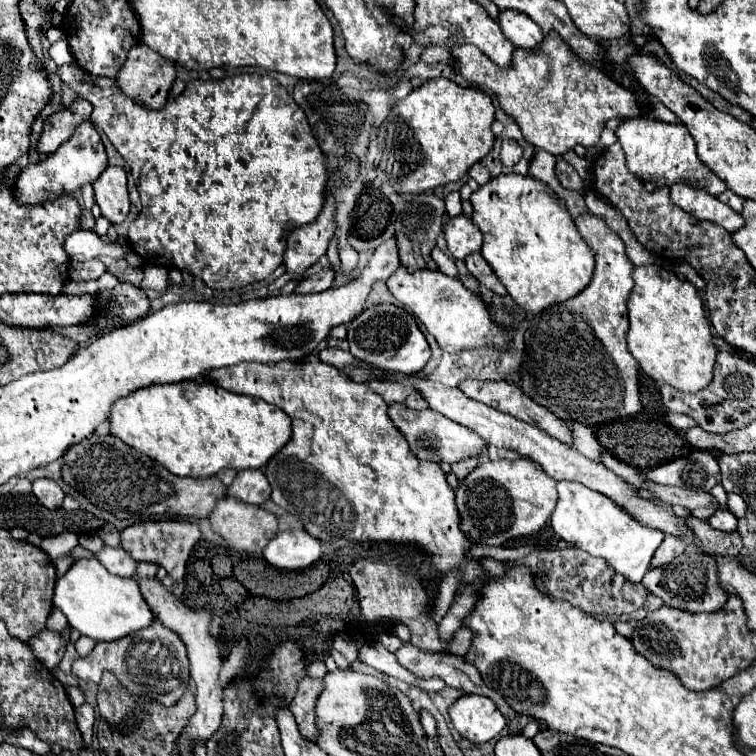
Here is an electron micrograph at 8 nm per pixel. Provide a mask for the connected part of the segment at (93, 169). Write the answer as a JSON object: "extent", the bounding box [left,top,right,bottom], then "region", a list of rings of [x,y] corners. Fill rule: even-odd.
{"extent":[16,121,108,205],"region":[[[84,121],[82,125],[78,125],[70,141],[64,141],[64,145],[60,145],[54,153],[50,153],[40,163],[28,165],[22,169],[22,175],[16,185],[16,191],[18,191],[16,197],[22,203],[34,205],[34,203],[52,199],[56,195],[68,195],[86,183],[94,183],[106,167],[108,167],[108,157],[106,157],[106,149],[100,139],[100,133],[90,121]]]}

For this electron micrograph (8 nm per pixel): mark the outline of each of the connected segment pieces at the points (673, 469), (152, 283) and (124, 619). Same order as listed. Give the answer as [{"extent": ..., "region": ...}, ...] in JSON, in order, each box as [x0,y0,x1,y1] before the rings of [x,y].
[{"extent":[646,451,720,491],"region":[[[694,451],[686,457],[678,457],[668,461],[666,465],[658,465],[646,473],[650,481],[658,481],[660,485],[678,485],[694,491],[710,491],[720,483],[718,461],[706,451]]]},{"extent":[138,265,168,291],"region":[[[148,265],[144,269],[144,279],[138,285],[140,289],[156,289],[156,291],[164,291],[168,287],[168,269],[160,267],[160,265]]]},{"extent":[54,557,156,641],"region":[[[96,557],[78,559],[70,571],[56,581],[54,605],[64,611],[68,623],[82,635],[94,641],[116,641],[132,635],[156,619],[144,601],[138,583],[132,577],[118,577],[108,573]]]}]

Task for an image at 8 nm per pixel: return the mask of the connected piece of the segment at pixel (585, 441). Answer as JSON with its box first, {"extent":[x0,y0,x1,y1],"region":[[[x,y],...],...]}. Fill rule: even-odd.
{"extent":[568,423,604,461],"region":[[[568,423],[574,429],[574,449],[578,449],[582,455],[586,455],[588,459],[594,461],[602,461],[602,453],[604,449],[600,447],[594,431],[590,427],[584,427],[580,423]]]}

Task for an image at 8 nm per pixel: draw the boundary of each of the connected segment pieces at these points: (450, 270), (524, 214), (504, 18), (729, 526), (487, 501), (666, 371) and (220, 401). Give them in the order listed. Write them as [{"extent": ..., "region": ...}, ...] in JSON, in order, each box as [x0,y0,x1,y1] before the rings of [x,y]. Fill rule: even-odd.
[{"extent":[432,247,458,277],"region":[[[434,247],[434,249],[432,249],[432,259],[438,263],[438,267],[440,267],[440,271],[442,271],[444,275],[448,275],[448,277],[456,277],[456,275],[458,275],[454,261],[452,261],[442,249]]]},{"extent":[470,173,594,313],"region":[[[508,173],[500,175],[486,185],[482,185],[476,193],[470,197],[474,205],[472,221],[480,227],[484,235],[482,255],[496,271],[498,279],[508,289],[510,297],[530,313],[538,313],[556,301],[568,301],[570,297],[576,297],[592,279],[594,273],[594,251],[586,245],[586,241],[580,237],[566,205],[562,199],[556,199],[548,193],[548,187],[532,177]]]},{"extent":[498,9,544,49],"region":[[[506,9],[506,11],[500,13],[498,23],[500,23],[504,35],[508,37],[508,41],[512,41],[514,47],[538,49],[544,41],[542,29],[530,17],[526,17],[526,13]]]},{"extent":[708,511,738,531],"region":[[[718,511],[718,513],[714,513],[714,515],[708,519],[708,523],[710,523],[712,527],[716,527],[718,531],[736,531],[738,519],[736,519],[734,515],[730,515],[730,513]]]},{"extent":[456,459,556,545],"region":[[[498,459],[478,465],[456,489],[462,529],[480,545],[502,545],[512,537],[538,533],[556,505],[556,481],[530,459]]]},{"extent":[628,265,718,393],"region":[[[658,265],[636,267],[634,281],[636,285],[628,299],[628,351],[654,381],[668,383],[686,393],[698,393],[712,381],[718,353],[712,343],[700,291],[692,283],[680,281],[670,269]]]},{"extent":[110,381,292,477],"region":[[[180,381],[170,385],[152,385],[146,389],[138,389],[132,395],[118,399],[110,411],[110,433],[122,439],[126,445],[142,451],[152,457],[168,471],[180,477],[212,477],[220,469],[262,469],[274,457],[292,435],[292,421],[276,405],[266,403],[262,399],[254,399],[250,395],[238,395],[226,391],[218,383],[210,381]]]}]

